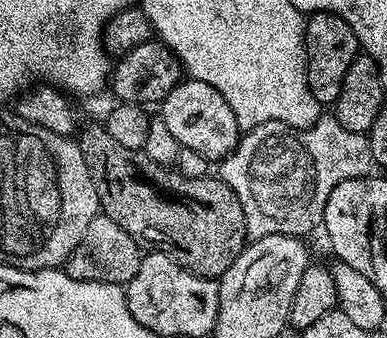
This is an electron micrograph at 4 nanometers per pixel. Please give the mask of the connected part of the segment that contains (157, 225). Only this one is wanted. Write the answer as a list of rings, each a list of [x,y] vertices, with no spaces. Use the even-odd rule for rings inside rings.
[[[101,123],[88,125],[82,136],[80,135],[78,145],[90,164],[101,211],[108,218],[112,218],[116,226],[128,230],[128,234],[139,245],[162,252],[192,274],[207,278],[220,278],[226,273],[228,266],[236,262],[236,258],[248,243],[246,219],[240,198],[232,194],[229,186],[217,175],[188,178],[173,167],[152,162],[152,158],[148,158],[145,151],[128,150],[128,146],[120,146],[120,142],[116,142],[116,138],[112,138],[112,134],[108,134],[108,130]]]

